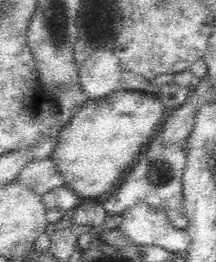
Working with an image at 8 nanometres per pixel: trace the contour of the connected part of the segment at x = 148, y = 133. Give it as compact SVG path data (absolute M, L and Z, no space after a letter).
M122 90L114 92L112 96L106 96L104 100L86 100L78 112L72 116L72 120L58 132L56 136L56 148L52 152L52 162L56 164L56 172L60 172L60 178L64 180L64 186L68 186L76 196L84 200L100 198L108 190L114 190L112 186L118 182L120 174L126 174L124 170L130 166L128 160L140 158L140 148L150 142L164 124L164 106L158 100L156 90L136 92L136 90Z

